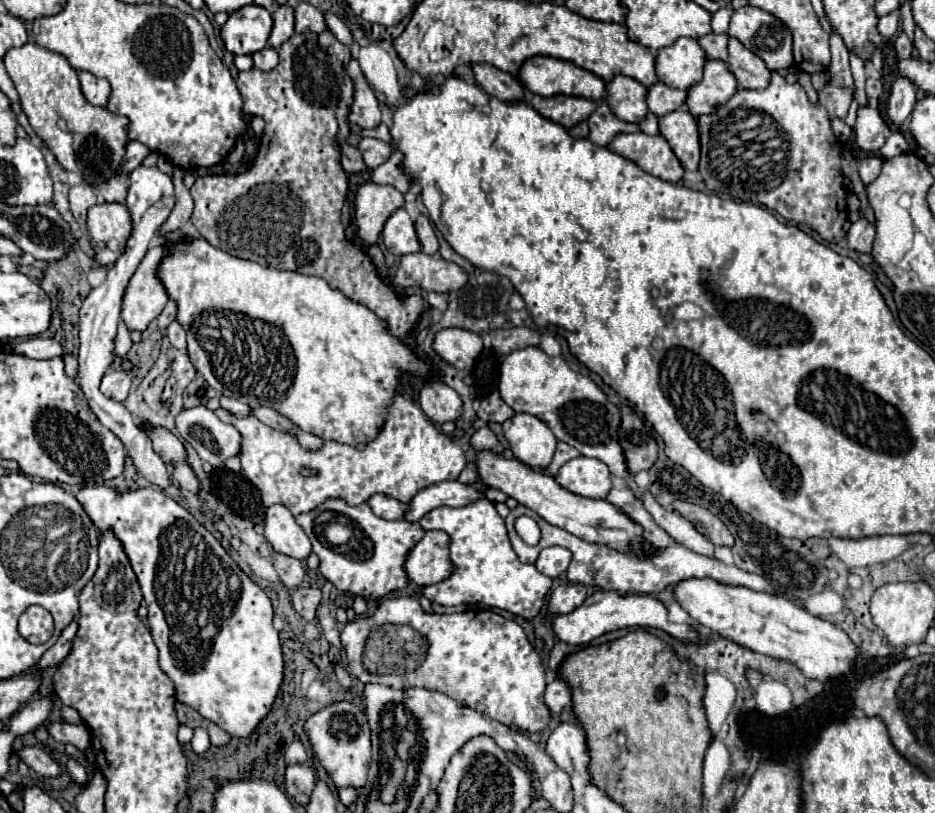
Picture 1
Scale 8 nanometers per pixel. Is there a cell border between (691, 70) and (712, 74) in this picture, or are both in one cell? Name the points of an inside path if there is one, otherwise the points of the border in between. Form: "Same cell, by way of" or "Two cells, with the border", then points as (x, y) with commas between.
Two cells, with the border (686, 90), (689, 89), (689, 87), (695, 85), (695, 83), (698, 83), (702, 79), (702, 70), (705, 66), (705, 63), (708, 60)

